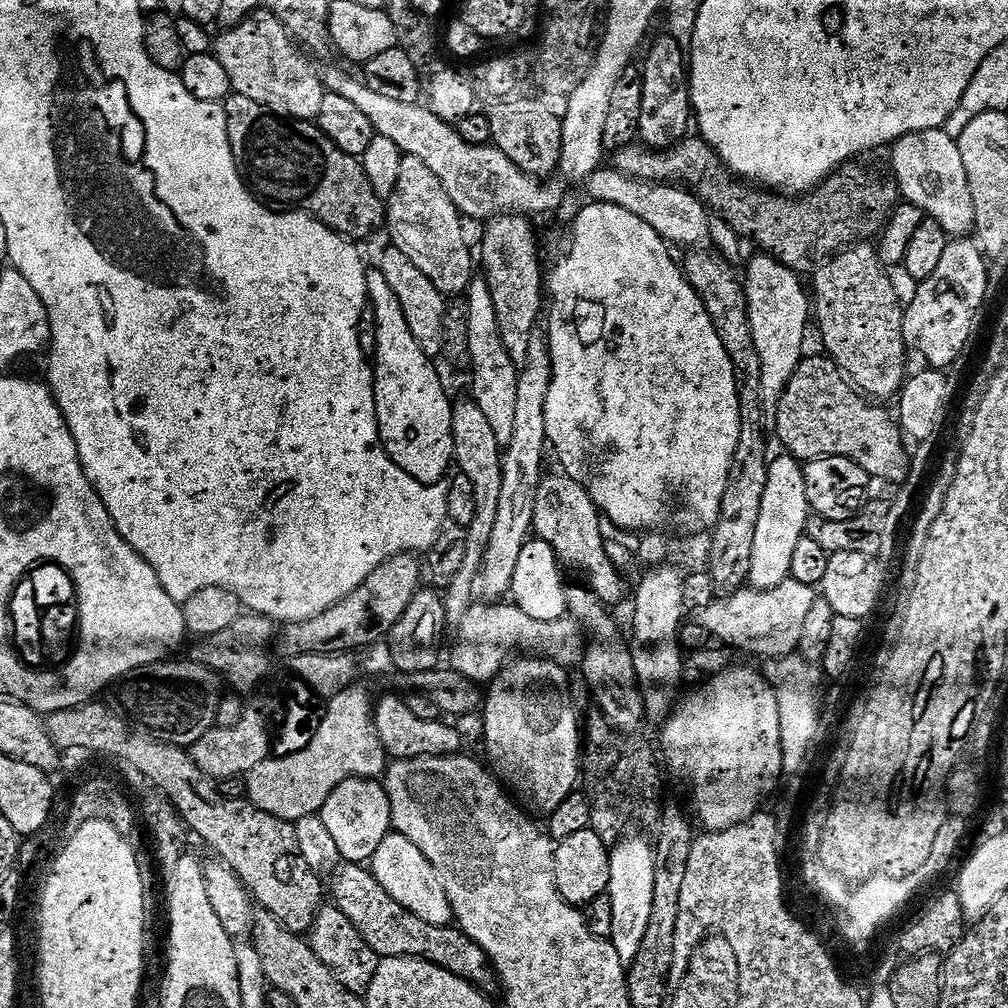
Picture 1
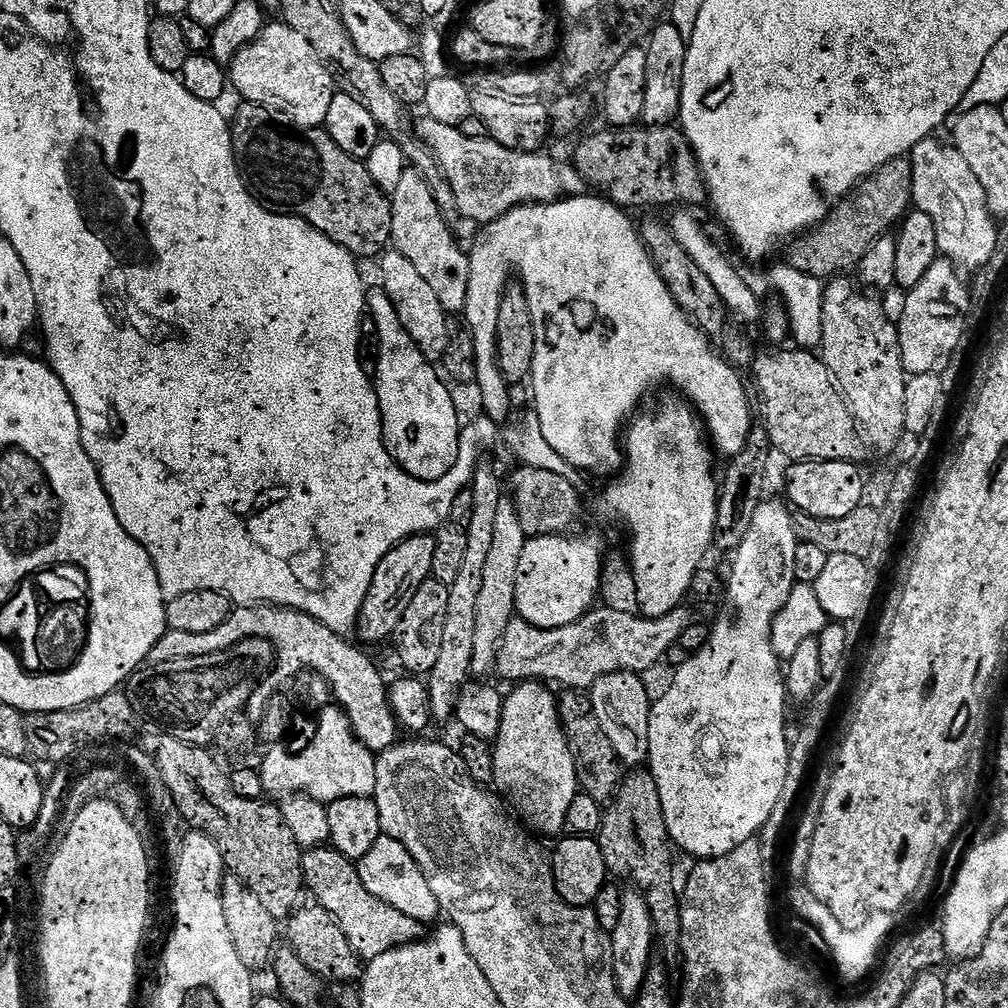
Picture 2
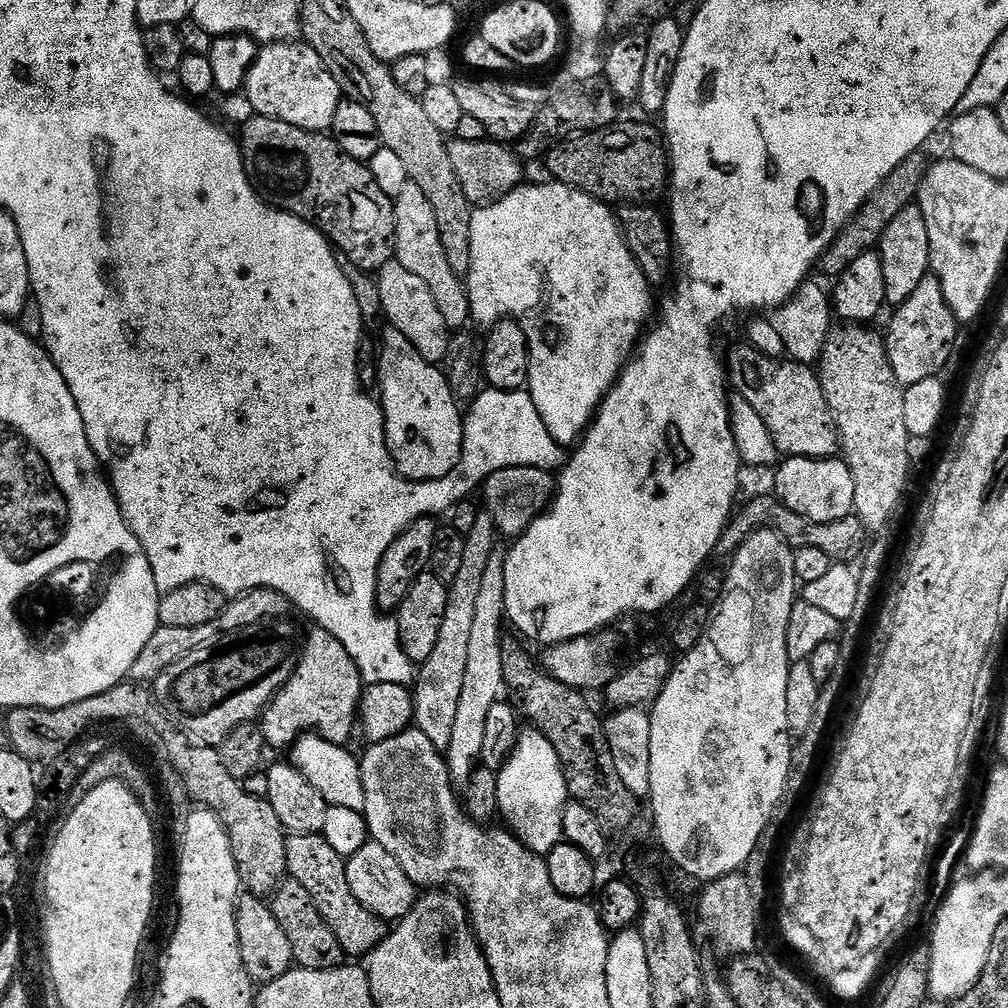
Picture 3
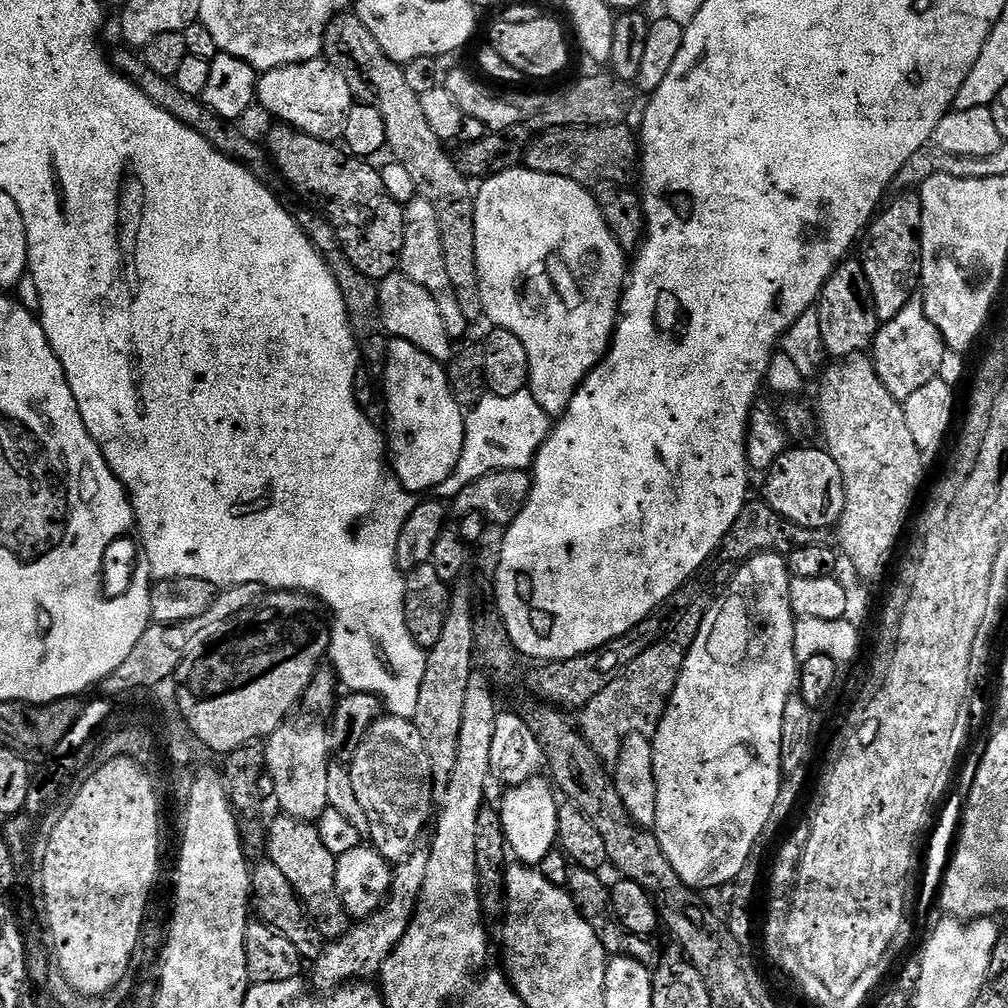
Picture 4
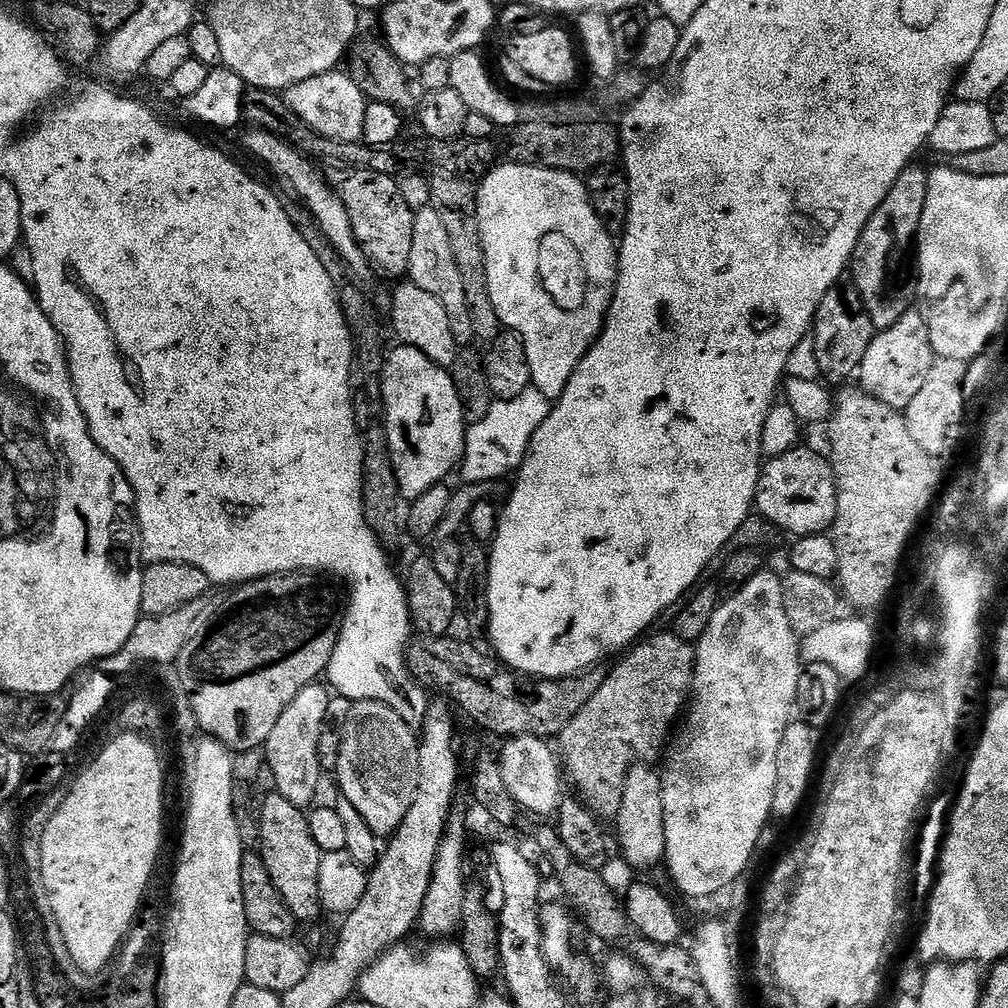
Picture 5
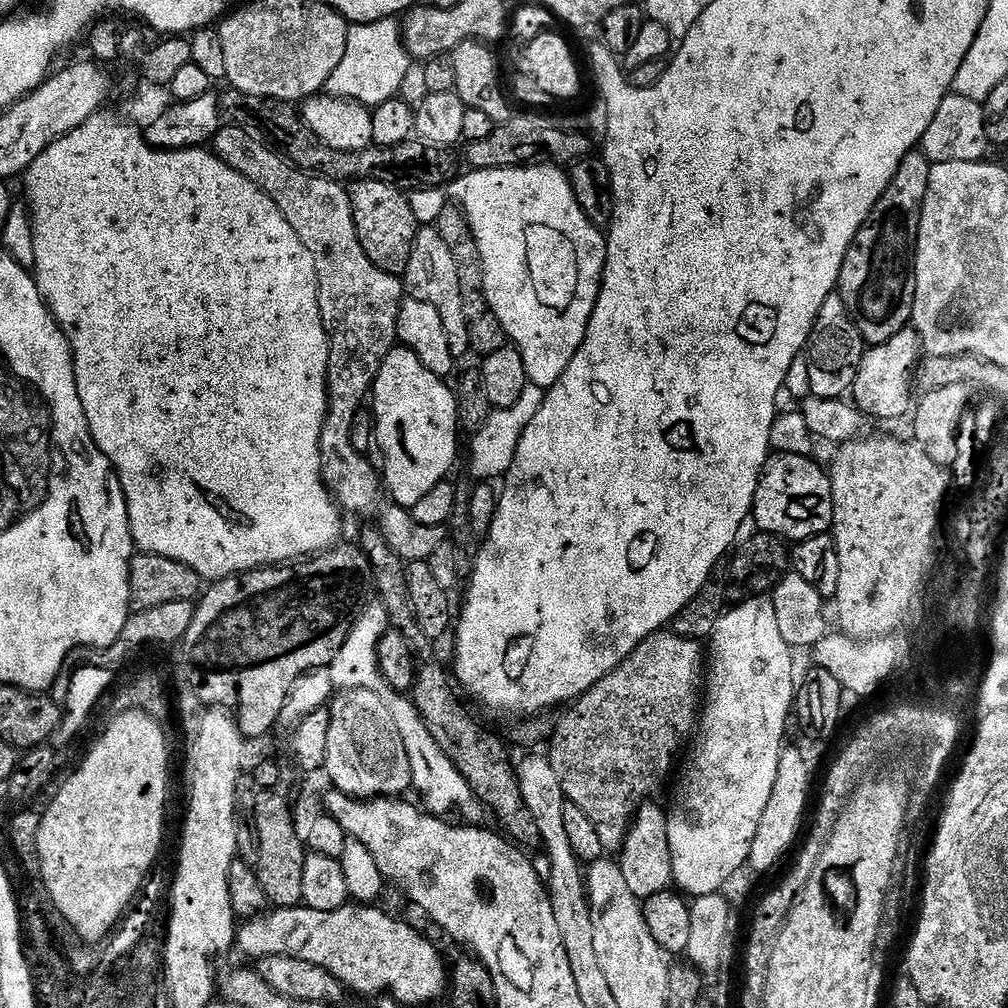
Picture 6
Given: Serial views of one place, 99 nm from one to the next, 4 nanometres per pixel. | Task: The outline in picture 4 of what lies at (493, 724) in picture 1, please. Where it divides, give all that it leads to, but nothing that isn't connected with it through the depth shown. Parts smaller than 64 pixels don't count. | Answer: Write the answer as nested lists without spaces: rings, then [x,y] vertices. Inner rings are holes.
[[[542,776],[526,783],[511,785],[505,792],[501,804],[498,804],[500,821],[505,843],[511,855],[519,862],[529,866],[538,866],[546,854],[557,845],[559,799],[551,783]]]

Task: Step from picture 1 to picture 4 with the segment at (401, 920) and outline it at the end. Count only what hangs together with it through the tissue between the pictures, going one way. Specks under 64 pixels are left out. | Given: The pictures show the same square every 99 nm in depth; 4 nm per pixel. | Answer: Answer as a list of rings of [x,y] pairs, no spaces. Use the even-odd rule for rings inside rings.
[[[283,814],[277,815],[277,820],[268,828],[268,852],[267,859],[274,862],[274,866],[278,866],[278,870],[282,870],[286,882],[290,882],[290,886],[294,886],[296,897],[304,903],[304,909],[308,911],[308,916],[316,925],[318,930],[323,934],[325,941],[331,942],[340,939],[350,927],[350,917],[342,906],[342,898],[336,889],[336,856],[330,854],[330,850],[326,850],[326,846],[322,843],[320,837],[320,829],[315,823],[301,822],[295,820],[292,816]]]

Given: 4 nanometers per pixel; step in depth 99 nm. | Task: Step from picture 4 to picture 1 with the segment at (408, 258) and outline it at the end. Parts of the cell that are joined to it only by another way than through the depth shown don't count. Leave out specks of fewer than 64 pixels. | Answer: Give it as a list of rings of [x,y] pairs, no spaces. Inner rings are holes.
[[[405,156],[402,158],[402,166],[398,173],[398,186],[394,186],[391,196],[386,200],[386,233],[390,239],[391,247],[402,250],[445,298],[456,298],[459,294],[467,293],[469,284],[474,279],[472,273],[472,260],[474,264],[474,252],[468,249],[468,240],[464,237],[464,224],[459,210],[450,202],[450,194],[446,194],[442,182],[438,182],[438,174],[430,170],[419,158]]]

